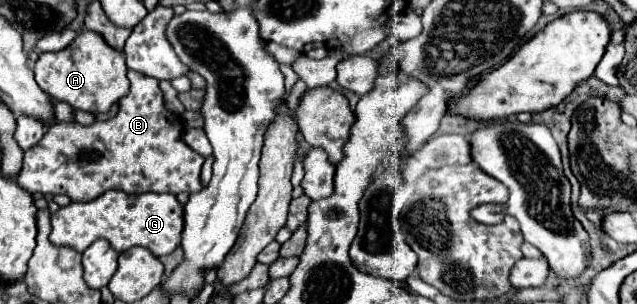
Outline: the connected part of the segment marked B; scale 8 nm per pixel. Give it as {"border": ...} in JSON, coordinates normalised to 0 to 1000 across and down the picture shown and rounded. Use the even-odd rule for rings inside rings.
{"border":[[[201,230],[204,303],[185,342],[185,375],[163,401],[148,401],[141,414],[129,414],[122,401],[88,401],[75,421],[66,461],[47,487],[38,513],[38,553],[31,566],[28,605],[41,632],[66,632],[66,638],[104,638],[113,664],[138,664],[166,625],[192,625],[198,638],[223,638],[223,632],[295,632],[305,638],[317,625],[314,559],[320,520],[308,507],[289,467],[289,401],[286,382],[270,375],[257,349],[257,316],[248,283],[248,263],[235,250],[223,250],[210,230]]]}

